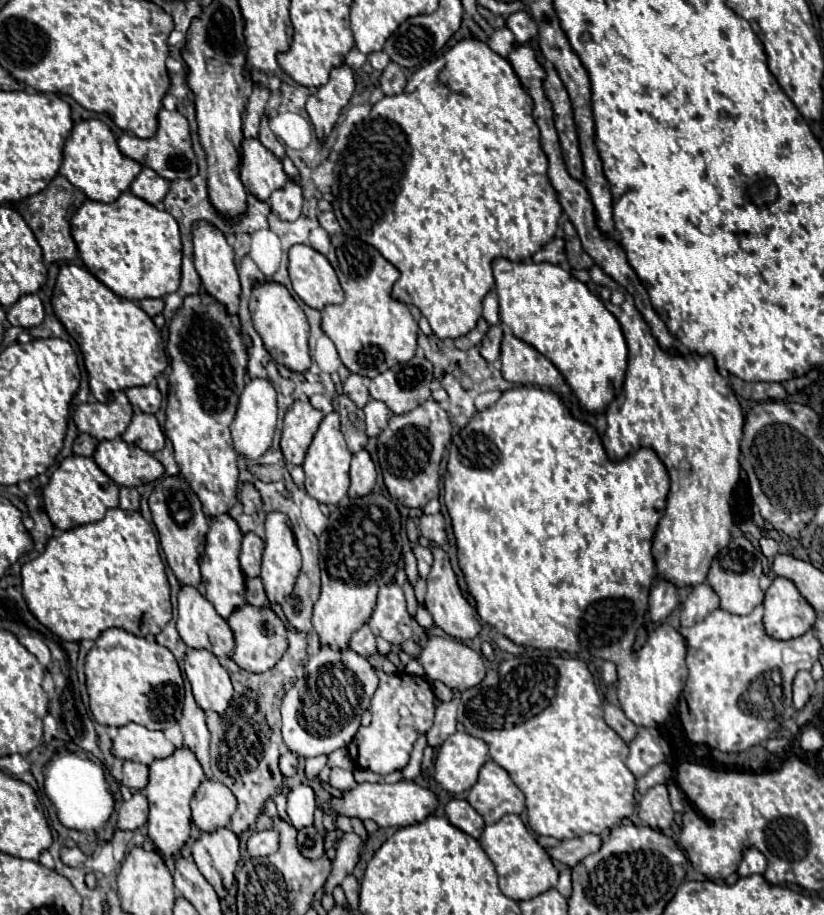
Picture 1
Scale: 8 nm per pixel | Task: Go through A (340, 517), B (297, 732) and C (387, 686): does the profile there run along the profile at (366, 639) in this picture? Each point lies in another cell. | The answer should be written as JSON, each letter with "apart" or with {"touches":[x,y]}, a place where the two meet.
{"A":{"touches":[354,631]},"B":{"touches":[357,652]},"C":"apart"}

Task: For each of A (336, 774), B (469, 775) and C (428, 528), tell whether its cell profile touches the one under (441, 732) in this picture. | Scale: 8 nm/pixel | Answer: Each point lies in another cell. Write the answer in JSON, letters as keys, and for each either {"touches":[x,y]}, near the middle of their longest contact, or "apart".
{"A":"apart","B":{"touches":[445,740]},"C":"apart"}

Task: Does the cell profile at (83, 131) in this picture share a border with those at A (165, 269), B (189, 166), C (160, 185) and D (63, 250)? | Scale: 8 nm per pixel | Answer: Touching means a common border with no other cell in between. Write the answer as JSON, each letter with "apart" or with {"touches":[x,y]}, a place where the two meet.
{"A":{"touches":[104,201]},"B":{"touches":[127,155]},"C":{"touches":[135,178]},"D":{"touches":[73,184]}}

